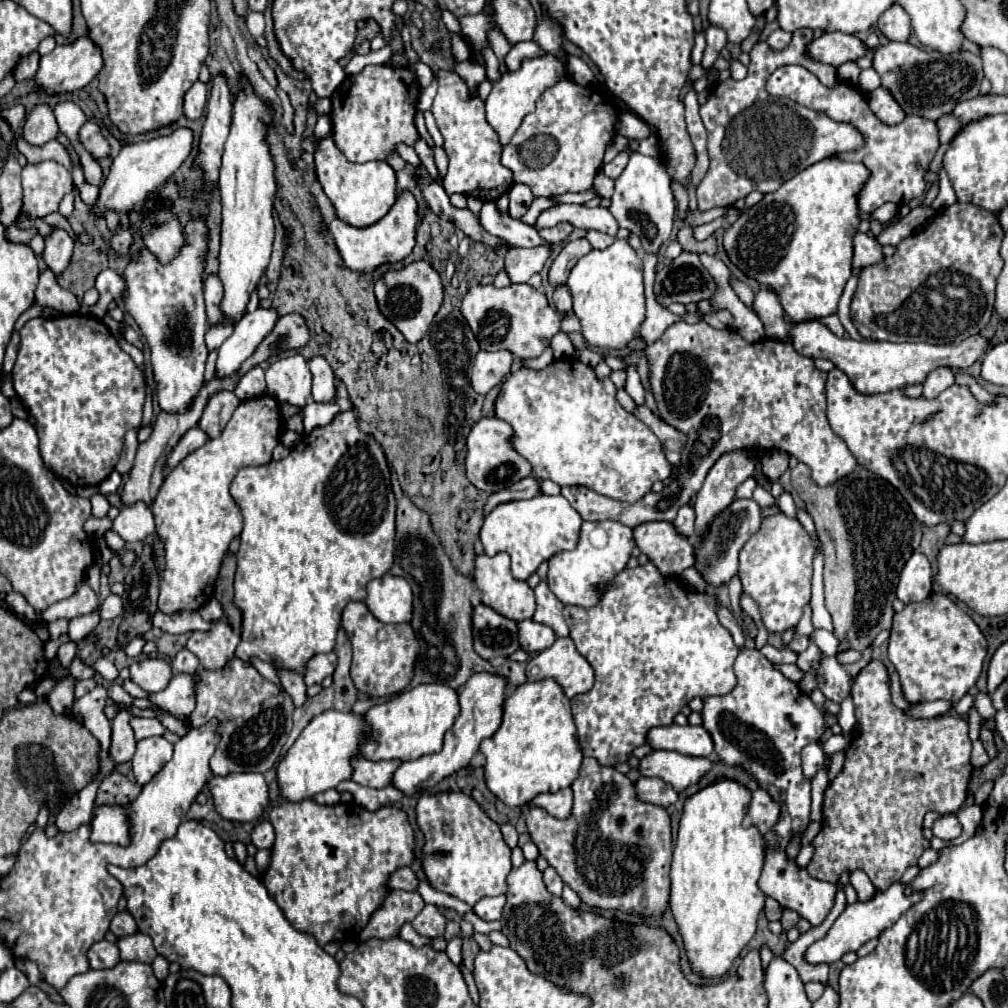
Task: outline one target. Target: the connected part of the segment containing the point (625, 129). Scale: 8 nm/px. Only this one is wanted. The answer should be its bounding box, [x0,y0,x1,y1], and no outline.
[616,111,650,139]

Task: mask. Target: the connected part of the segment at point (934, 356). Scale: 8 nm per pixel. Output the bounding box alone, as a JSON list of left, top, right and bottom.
[792,321,990,395]

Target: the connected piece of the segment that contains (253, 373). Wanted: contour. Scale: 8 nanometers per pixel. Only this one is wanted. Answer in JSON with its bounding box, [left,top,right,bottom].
[234,366,266,401]

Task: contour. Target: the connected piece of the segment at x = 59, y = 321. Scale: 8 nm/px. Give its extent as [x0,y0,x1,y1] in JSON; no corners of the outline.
[12,315,146,485]

